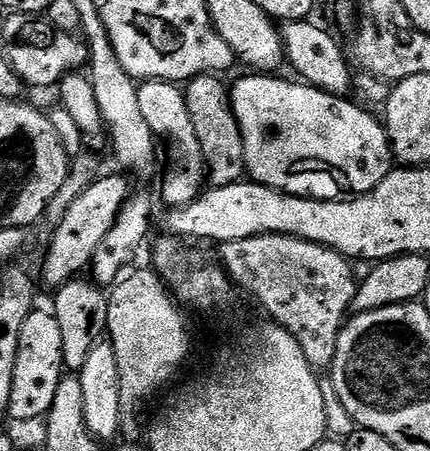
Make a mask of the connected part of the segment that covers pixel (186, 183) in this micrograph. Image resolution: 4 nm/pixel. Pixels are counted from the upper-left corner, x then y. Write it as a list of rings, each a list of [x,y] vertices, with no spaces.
[[[145,82],[139,86],[137,101],[141,103],[141,113],[149,128],[156,135],[167,137],[171,145],[171,167],[163,178],[164,207],[188,206],[197,200],[205,190],[205,171],[201,146],[194,132],[194,122],[189,114],[186,93],[173,82]]]

